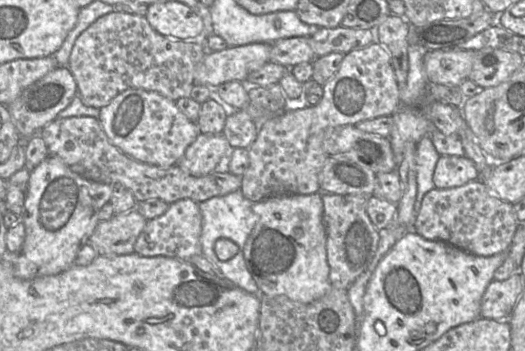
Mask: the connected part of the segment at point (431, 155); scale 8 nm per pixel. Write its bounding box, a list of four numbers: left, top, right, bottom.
[414,135,440,220]

